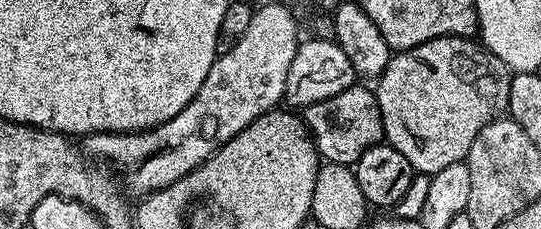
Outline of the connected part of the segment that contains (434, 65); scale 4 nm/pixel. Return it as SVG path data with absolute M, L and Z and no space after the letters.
M435 38L418 44L411 52L393 53L374 86L387 145L402 152L413 171L429 176L465 161L479 130L507 111L511 83L512 74L504 61L470 38Z

